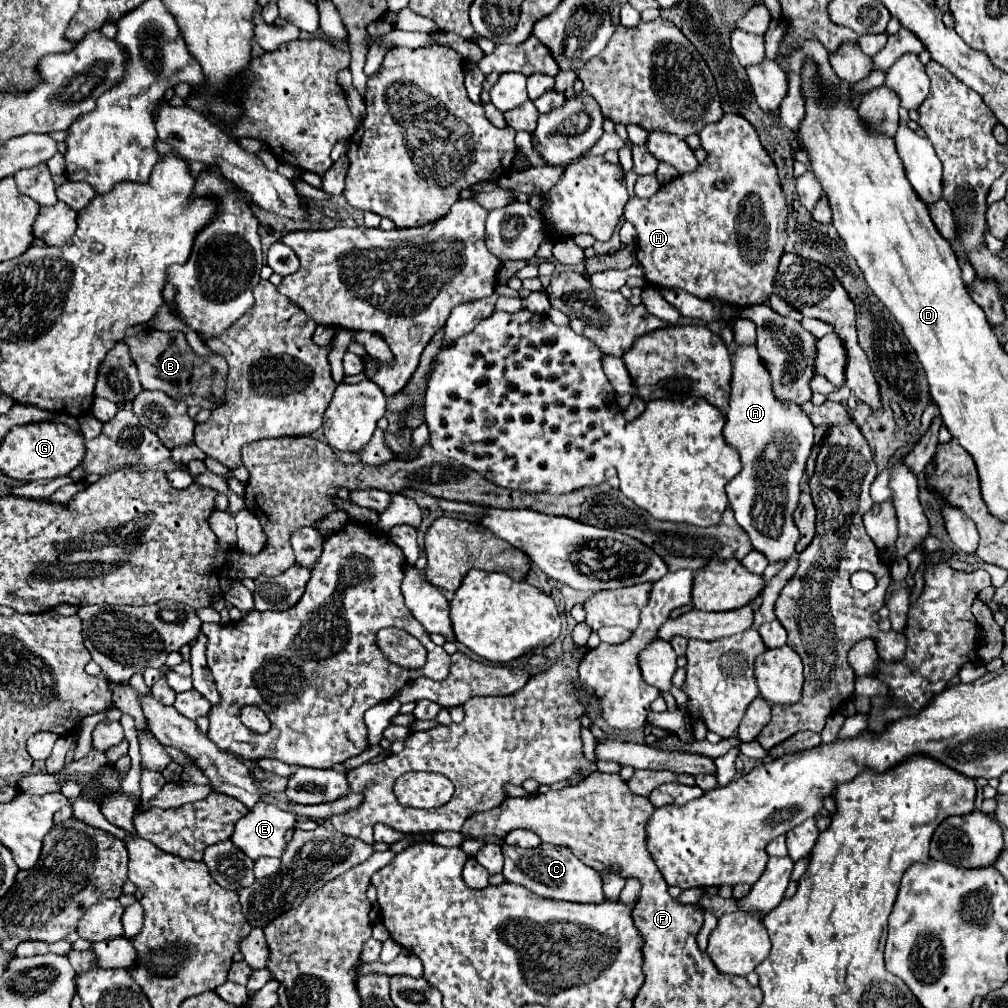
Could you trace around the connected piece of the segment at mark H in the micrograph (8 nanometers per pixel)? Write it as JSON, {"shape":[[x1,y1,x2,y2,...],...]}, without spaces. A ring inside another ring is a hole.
{"shape":[[725,114,717,124,707,124,699,138,703,140,707,158,697,166,697,172,677,176,651,198,633,196,627,202,625,220,637,230,637,260,651,286,681,288,697,298,715,298,735,308,765,304,773,294,773,280,787,240,785,222,789,210,777,168,761,146,755,128,743,116],[717,180,727,180,727,188,715,190]]}

